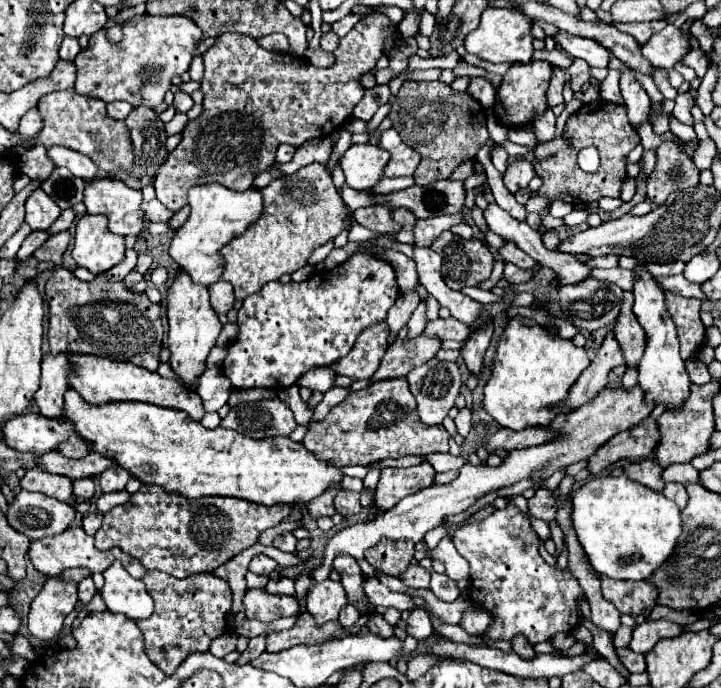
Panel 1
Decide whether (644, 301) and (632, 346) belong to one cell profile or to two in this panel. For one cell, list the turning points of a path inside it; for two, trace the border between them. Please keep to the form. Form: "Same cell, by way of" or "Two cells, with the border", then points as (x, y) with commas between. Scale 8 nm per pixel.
Two cells, with the border (632, 292), (634, 295), (632, 310), (646, 337), (643, 358), (637, 368)

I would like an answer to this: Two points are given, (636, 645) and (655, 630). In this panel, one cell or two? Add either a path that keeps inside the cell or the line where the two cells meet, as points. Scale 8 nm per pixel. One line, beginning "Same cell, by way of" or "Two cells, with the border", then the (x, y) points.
Same cell, by way of (648, 642)

